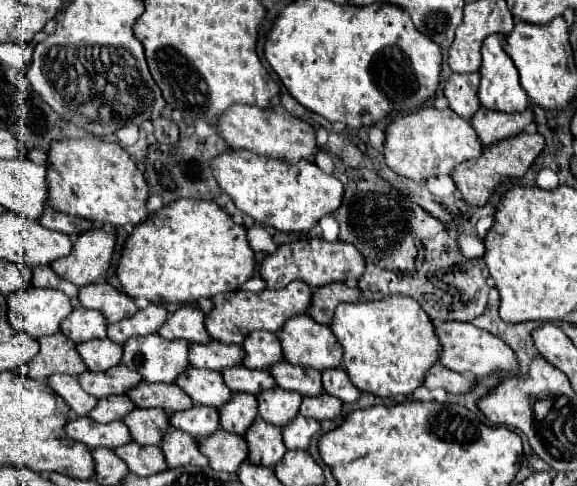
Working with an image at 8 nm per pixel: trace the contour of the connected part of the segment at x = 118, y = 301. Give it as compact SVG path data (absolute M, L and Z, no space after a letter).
M91 283L89 287L81 287L81 289L79 289L79 301L81 301L81 305L87 307L87 309L97 309L97 311L101 311L101 313L105 315L107 323L117 323L117 321L121 321L121 319L125 319L125 317L129 317L129 315L133 315L133 313L137 311L133 299L131 299L129 295L125 295L123 291L115 289L115 287L109 285L109 283Z

